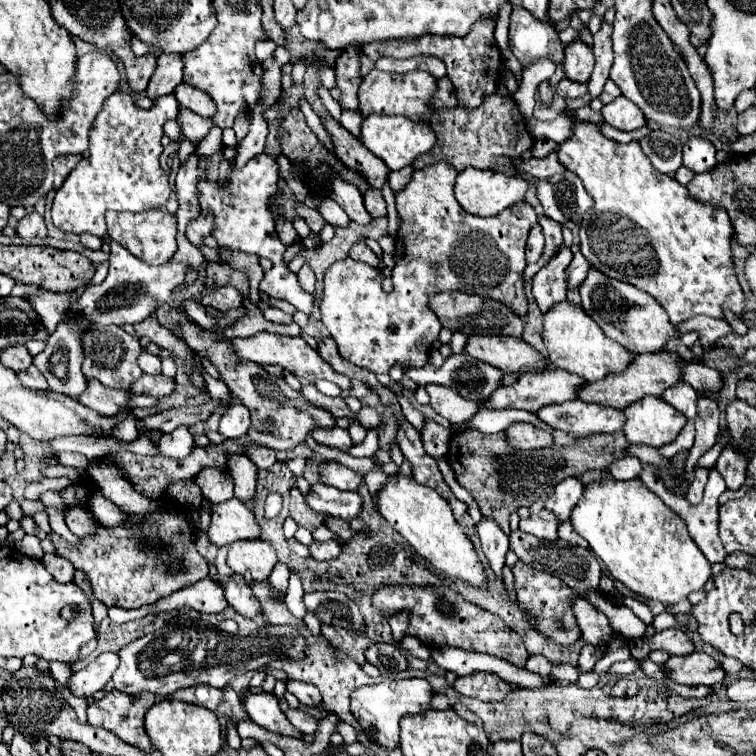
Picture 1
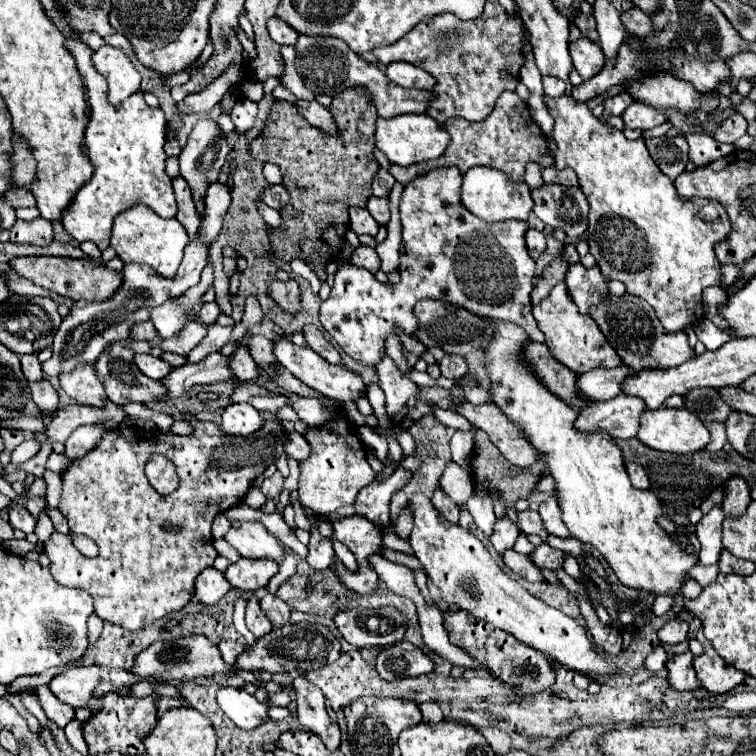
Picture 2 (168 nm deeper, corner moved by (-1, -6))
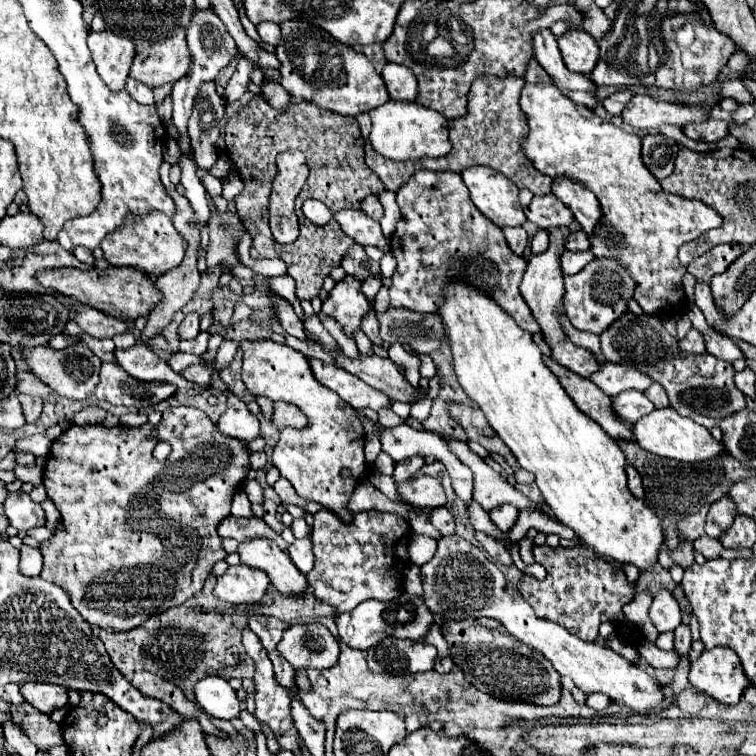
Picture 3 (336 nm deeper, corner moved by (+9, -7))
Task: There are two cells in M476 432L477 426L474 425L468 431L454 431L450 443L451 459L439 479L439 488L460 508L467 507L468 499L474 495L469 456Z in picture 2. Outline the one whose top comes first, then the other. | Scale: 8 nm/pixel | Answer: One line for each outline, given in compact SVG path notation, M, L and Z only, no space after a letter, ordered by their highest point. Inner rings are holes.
M472 425L468 431L456 430L451 439L451 459L472 476L469 456L472 454L477 426Z
M452 459L440 475L439 488L460 508L467 507L468 499L474 495L472 476Z

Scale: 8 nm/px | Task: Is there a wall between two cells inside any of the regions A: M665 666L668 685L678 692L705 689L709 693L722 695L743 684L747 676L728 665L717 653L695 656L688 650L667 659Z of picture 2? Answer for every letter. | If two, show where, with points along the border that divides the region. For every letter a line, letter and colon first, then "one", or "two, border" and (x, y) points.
A: two, border (695, 656), (692, 660), (692, 666), (700, 688)

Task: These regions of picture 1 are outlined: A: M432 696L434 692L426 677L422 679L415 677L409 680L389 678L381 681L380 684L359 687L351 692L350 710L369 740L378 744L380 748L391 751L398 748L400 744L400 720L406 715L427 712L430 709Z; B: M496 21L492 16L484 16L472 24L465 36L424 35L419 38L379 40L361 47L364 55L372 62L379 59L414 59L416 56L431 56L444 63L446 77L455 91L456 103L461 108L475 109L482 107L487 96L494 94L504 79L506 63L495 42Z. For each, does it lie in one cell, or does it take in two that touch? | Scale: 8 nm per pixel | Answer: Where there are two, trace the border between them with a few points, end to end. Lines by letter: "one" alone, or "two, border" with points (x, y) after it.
A: one
B: one

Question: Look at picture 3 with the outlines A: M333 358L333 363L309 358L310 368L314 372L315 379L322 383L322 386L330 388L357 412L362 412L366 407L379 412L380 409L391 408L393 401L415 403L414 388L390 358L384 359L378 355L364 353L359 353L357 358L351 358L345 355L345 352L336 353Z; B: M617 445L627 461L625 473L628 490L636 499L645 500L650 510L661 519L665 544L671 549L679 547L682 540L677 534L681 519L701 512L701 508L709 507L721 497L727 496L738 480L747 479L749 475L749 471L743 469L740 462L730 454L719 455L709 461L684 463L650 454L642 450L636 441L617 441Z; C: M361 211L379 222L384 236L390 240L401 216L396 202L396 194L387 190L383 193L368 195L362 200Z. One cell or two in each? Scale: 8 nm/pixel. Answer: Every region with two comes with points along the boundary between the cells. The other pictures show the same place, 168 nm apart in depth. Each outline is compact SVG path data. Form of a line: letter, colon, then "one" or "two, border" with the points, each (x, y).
A: two, border (334, 361), (345, 370), (381, 390), (391, 401)
B: two, border (627, 464), (640, 476), (645, 499)
C: two, border (378, 194), (378, 200), (383, 210), (383, 215), (379, 222)

